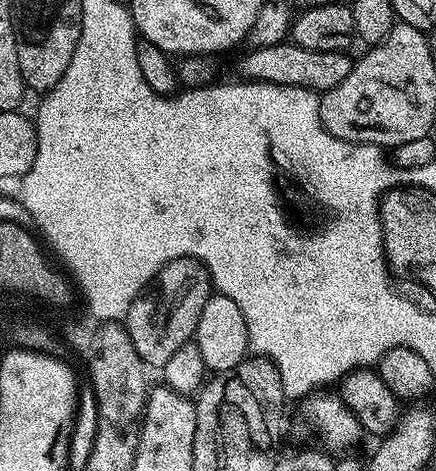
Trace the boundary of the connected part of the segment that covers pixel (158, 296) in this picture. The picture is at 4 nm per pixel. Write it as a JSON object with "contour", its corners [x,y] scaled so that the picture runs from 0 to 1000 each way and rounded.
{"contour":[[[445,546],[385,554],[369,569],[333,620],[307,635],[294,669],[282,675],[287,701],[300,711],[300,728],[310,728],[310,745],[319,745],[335,777],[376,779],[411,737],[445,722],[456,669],[466,669],[466,652],[489,620],[489,594],[470,561]]]}

